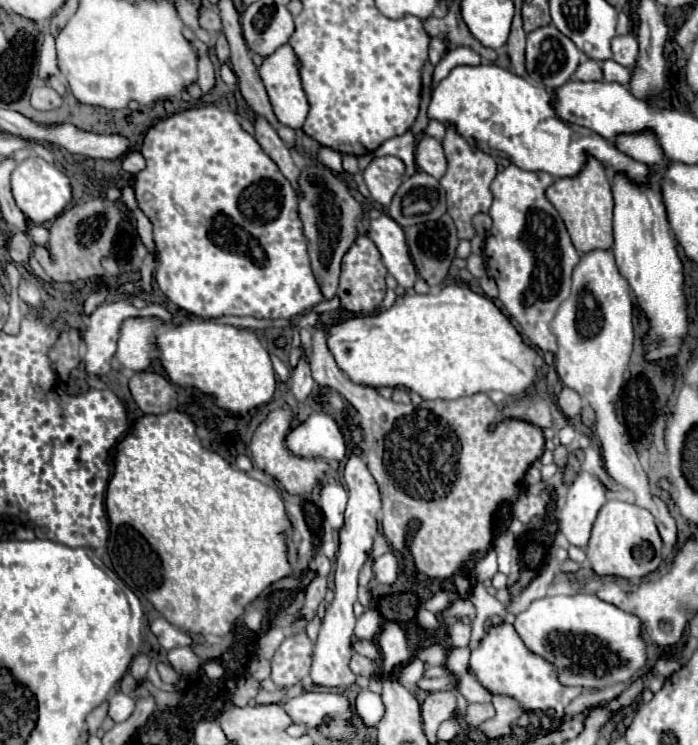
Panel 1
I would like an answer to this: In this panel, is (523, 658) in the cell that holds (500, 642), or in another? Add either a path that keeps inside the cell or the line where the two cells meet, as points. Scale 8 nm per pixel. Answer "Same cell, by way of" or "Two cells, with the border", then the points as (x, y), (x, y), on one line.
Same cell, by way of (511, 654)

